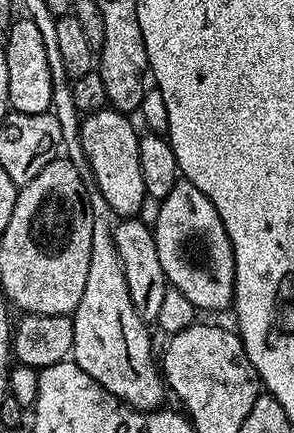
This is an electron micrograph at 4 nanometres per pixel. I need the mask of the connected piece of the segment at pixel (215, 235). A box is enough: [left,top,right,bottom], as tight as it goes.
[151,180,235,312]

